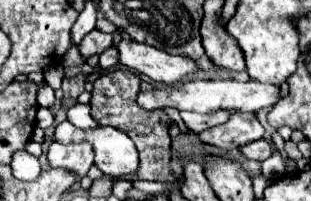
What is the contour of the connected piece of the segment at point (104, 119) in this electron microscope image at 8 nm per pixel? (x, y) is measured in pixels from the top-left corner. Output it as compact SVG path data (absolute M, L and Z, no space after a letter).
M108 70L102 72L100 78L94 82L92 90L92 118L102 126L116 126L122 132L126 132L130 138L136 140L136 148L140 152L140 168L138 178L142 180L156 180L166 182L170 178L170 134L168 124L170 118L160 110L144 110L136 102L136 96L140 92L140 78L130 70Z

